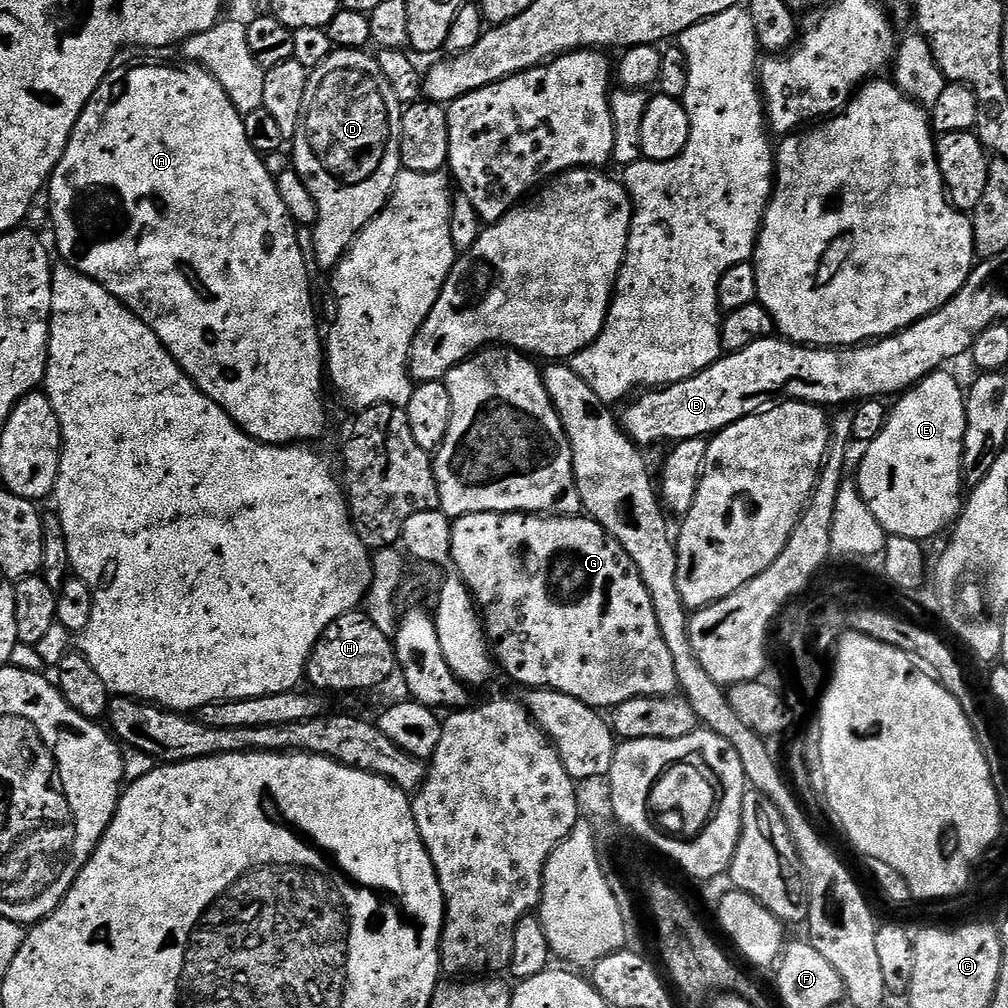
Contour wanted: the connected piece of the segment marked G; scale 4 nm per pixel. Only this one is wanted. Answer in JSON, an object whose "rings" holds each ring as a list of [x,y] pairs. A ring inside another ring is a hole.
{"rings":[[[475,512],[465,516],[457,516],[452,523],[451,567],[455,575],[464,580],[483,617],[484,633],[490,645],[491,655],[495,663],[512,680],[525,684],[525,689],[553,688],[562,694],[570,694],[570,698],[578,698],[578,702],[586,702],[597,710],[611,710],[622,702],[639,696],[670,696],[677,691],[678,685],[674,674],[674,661],[670,658],[670,650],[662,634],[658,630],[658,618],[654,618],[654,606],[650,602],[650,594],[638,574],[638,566],[622,550],[622,546],[613,536],[604,531],[597,520],[584,514],[574,516],[554,516],[535,512]]]}

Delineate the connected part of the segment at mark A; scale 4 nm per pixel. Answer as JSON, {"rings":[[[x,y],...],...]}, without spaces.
{"rings":[[[191,62],[180,64],[136,64],[133,68],[113,67],[107,78],[100,83],[98,90],[90,98],[86,110],[82,110],[82,114],[70,134],[70,142],[66,146],[58,166],[52,172],[52,179],[46,185],[46,197],[48,196],[49,202],[52,203],[52,224],[56,227],[56,248],[60,251],[59,259],[63,263],[70,265],[70,267],[77,268],[79,272],[86,274],[94,282],[101,284],[106,291],[114,294],[114,298],[118,298],[121,304],[125,304],[142,322],[146,322],[146,326],[150,326],[150,330],[154,330],[154,334],[166,346],[166,350],[179,362],[181,370],[208,397],[214,402],[218,402],[218,406],[222,406],[222,410],[226,410],[226,414],[230,414],[233,422],[248,436],[253,436],[255,440],[261,440],[264,444],[278,444],[281,446],[297,442],[314,442],[312,440],[322,435],[324,427],[328,424],[328,408],[324,405],[326,344],[322,339],[322,328],[320,332],[319,326],[316,325],[316,322],[318,323],[318,304],[316,300],[315,302],[312,301],[312,280],[308,277],[308,264],[304,261],[307,260],[306,253],[300,249],[300,243],[296,237],[298,225],[292,219],[291,214],[288,213],[288,207],[280,193],[277,177],[271,176],[267,172],[267,168],[264,165],[264,156],[256,152],[254,146],[250,146],[250,138],[246,138],[246,126],[244,125],[243,115],[234,107],[232,100],[226,94],[226,90],[200,65]]]}

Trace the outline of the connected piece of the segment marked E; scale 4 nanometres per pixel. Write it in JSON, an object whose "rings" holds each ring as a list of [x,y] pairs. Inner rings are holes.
{"rings":[[[937,370],[931,372],[925,380],[921,380],[919,384],[908,389],[895,401],[896,405],[891,405],[888,418],[884,422],[884,428],[874,437],[867,445],[868,448],[864,452],[864,457],[860,460],[860,473],[854,476],[854,479],[860,489],[862,498],[866,502],[866,506],[870,506],[870,510],[874,514],[874,518],[878,518],[878,522],[884,527],[888,536],[905,536],[906,538],[914,538],[921,542],[928,542],[931,536],[936,536],[939,532],[947,533],[949,529],[955,525],[962,511],[962,495],[960,496],[960,488],[965,487],[964,471],[962,470],[962,458],[964,457],[964,435],[966,434],[966,410],[964,409],[964,401],[966,399],[965,389],[960,389],[960,384],[954,377],[948,373],[948,370]]]}

